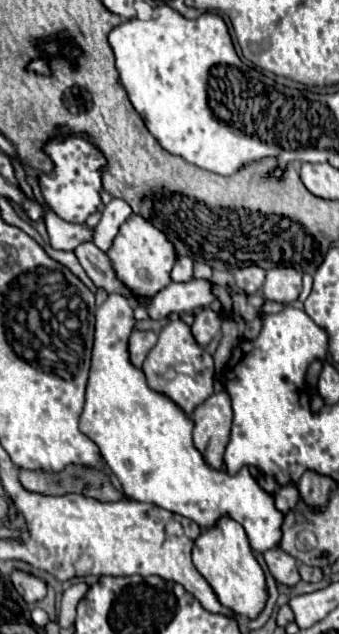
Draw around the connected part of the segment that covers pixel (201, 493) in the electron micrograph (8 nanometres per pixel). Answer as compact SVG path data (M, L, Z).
M111 293L95 313L95 341L93 341L91 371L89 371L89 383L87 383L85 409L79 421L81 433L87 435L99 447L105 463L117 475L117 479L123 485L123 491L131 499L153 503L161 509L179 513L187 519L193 519L201 529L213 527L215 521L223 515L231 515L237 523L243 525L253 551L267 551L267 549L279 547L281 535L283 535L281 533L283 513L275 507L273 495L259 487L259 483L251 477L247 467L243 467L237 475L229 475L227 471L211 469L205 463L201 451L193 445L193 439L191 439L191 431L195 427L193 419L179 405L175 405L167 395L153 391L147 385L145 373L133 367L133 363L129 361L127 341L133 331L133 325L135 325L135 319L133 319L131 303L119 293Z

